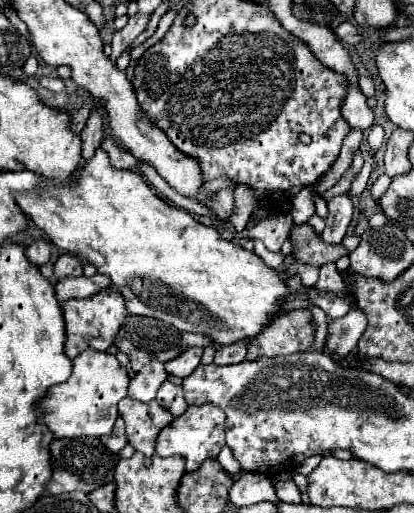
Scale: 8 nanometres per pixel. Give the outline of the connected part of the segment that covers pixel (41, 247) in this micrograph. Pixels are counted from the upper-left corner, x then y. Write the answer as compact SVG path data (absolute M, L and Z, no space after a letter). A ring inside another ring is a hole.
M46 240L32 242L26 249L26 256L32 260L32 264L42 266L50 260L50 244Z

